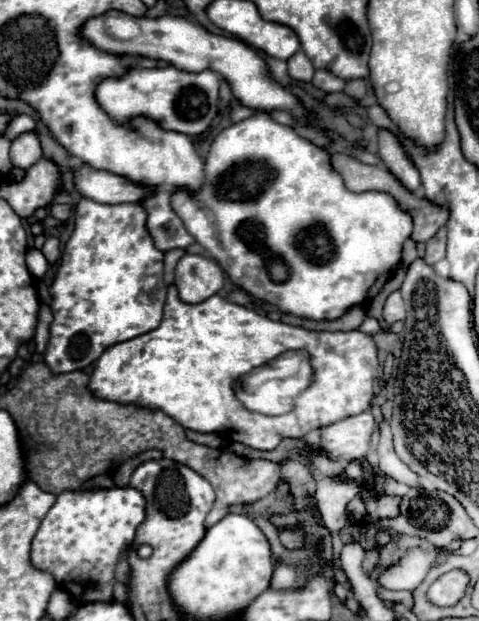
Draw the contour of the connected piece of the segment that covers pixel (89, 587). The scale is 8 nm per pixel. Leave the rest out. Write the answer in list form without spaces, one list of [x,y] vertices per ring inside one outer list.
[[[110,488],[96,492],[62,492],[56,498],[56,504],[48,510],[42,520],[34,540],[32,540],[32,564],[40,570],[50,572],[56,582],[74,592],[80,604],[84,602],[110,602],[112,600],[112,580],[114,564],[120,550],[134,540],[138,524],[144,520],[144,500],[142,494],[134,488]]]

